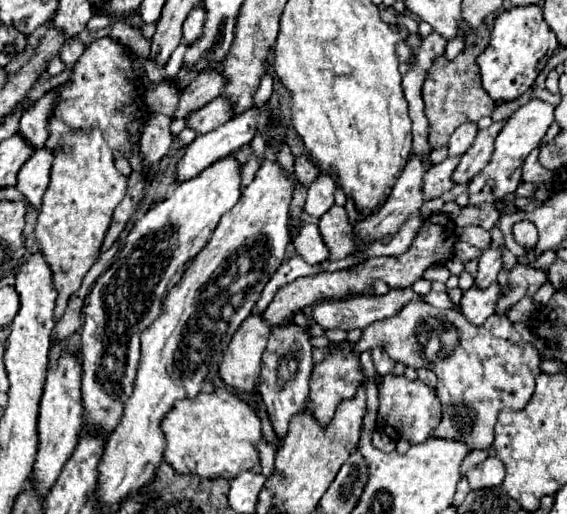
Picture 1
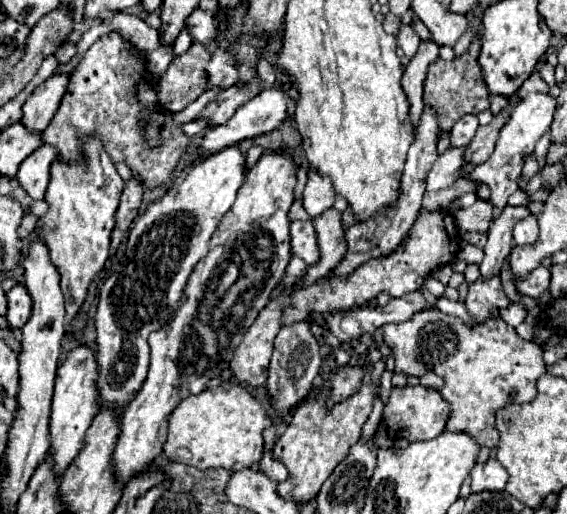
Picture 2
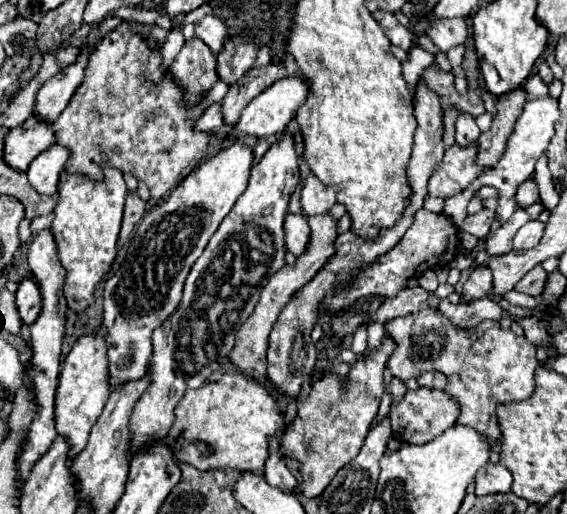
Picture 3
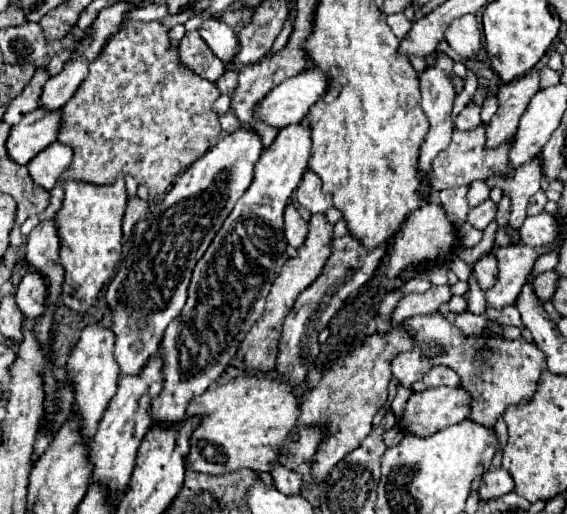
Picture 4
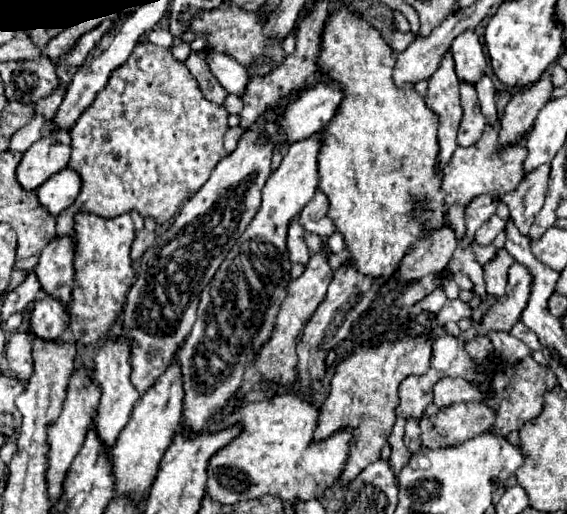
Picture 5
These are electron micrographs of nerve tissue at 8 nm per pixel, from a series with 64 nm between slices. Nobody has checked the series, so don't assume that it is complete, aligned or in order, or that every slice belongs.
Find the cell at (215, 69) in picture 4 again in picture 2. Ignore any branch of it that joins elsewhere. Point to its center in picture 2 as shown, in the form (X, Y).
(186, 80)

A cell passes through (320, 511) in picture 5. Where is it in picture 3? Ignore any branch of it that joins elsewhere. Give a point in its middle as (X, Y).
(277, 474)

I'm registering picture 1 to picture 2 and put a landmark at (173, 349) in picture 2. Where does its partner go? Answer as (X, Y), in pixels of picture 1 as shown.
(165, 347)

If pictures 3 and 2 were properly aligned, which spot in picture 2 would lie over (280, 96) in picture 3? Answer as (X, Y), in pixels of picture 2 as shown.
(283, 97)

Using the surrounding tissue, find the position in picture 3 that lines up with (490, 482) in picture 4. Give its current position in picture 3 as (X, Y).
(491, 482)

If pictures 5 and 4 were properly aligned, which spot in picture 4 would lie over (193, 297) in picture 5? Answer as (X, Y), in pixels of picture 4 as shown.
(186, 271)

